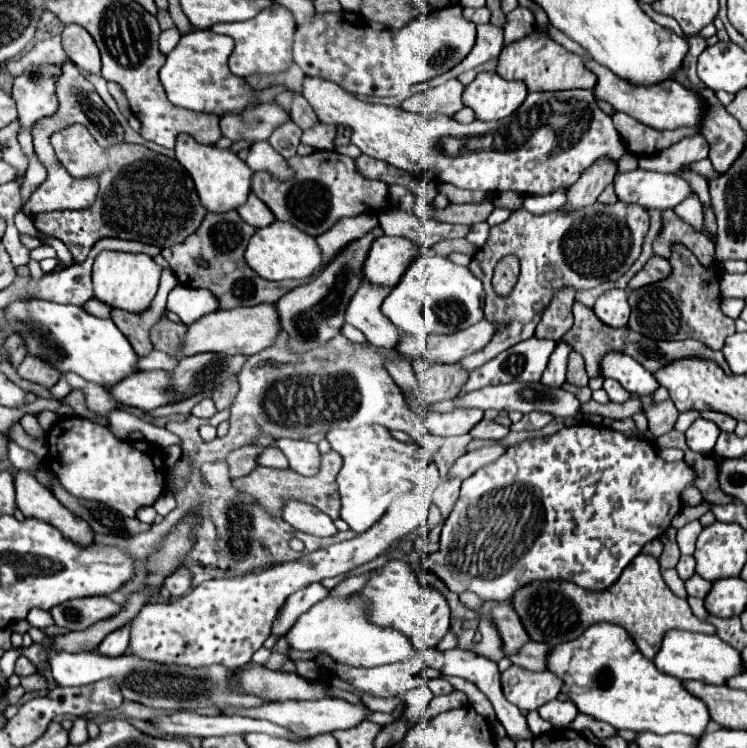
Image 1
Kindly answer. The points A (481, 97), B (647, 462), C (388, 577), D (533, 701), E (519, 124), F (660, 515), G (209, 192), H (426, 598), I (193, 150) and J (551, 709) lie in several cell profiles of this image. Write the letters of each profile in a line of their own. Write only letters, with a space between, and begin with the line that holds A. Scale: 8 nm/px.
A
B F
C H
D
E
G I
J

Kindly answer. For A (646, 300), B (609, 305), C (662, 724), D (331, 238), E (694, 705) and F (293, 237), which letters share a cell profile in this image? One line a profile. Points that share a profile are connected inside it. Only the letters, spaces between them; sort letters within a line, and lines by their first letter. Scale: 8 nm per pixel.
A
B
C E
D
F

